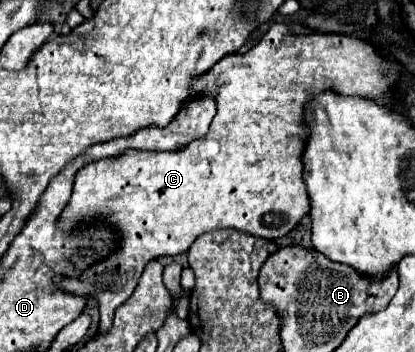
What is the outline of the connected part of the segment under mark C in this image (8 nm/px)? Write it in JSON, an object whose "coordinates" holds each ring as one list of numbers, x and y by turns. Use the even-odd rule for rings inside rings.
{"coordinates":[[273,24,263,40,247,54,227,54,211,70,193,78,185,104,199,96,213,96,217,104,217,114,205,136,189,142,177,152,131,148,121,156,101,158,77,170,71,198,61,212,57,226,63,234,73,234,79,228,103,224,115,234,117,248,77,278,55,276,55,286,67,294,95,298,101,312,99,328,105,332,111,328,113,310,133,294,137,280,151,258,183,254,197,236,213,230,239,230,265,240,285,236,301,216,309,212,309,198,301,178,303,164,299,158,307,138,303,126,303,104,307,98,331,88,337,94,367,96,375,102,393,106,391,86,397,78,397,68,385,64,369,44,355,36,293,34,285,24]]}

